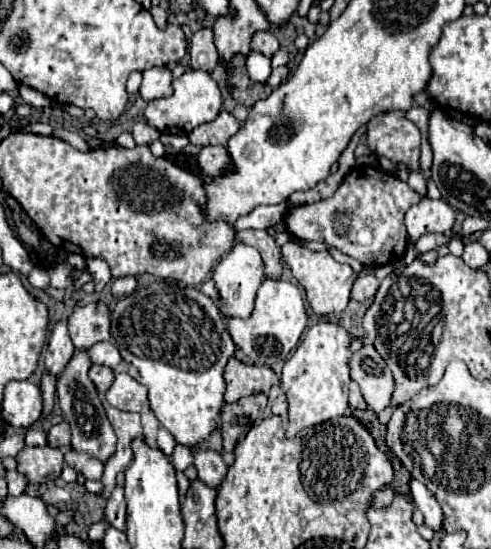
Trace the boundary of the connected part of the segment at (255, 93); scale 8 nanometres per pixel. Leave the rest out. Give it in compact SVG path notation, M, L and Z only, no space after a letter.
M241 54L233 58L233 66L235 66L235 72L231 76L227 76L229 92L237 102L251 108L251 106L255 106L257 100L263 100L267 96L265 94L265 84L253 82L249 78L247 68L245 68L245 58Z

